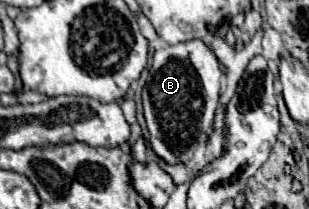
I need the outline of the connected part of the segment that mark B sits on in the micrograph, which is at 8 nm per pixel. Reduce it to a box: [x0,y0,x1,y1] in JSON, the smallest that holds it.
[142,40,224,164]

